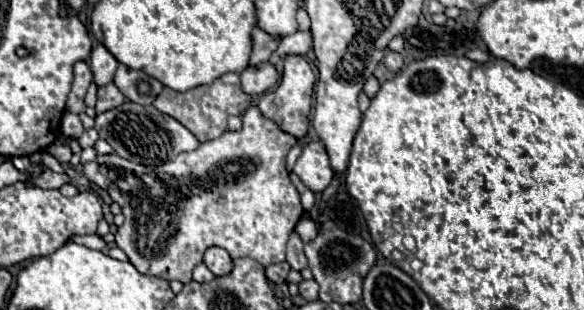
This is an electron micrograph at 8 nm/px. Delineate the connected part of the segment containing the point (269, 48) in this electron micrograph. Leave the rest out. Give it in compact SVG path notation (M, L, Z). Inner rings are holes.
M259 26L253 30L251 34L253 38L253 54L251 54L251 64L259 64L269 60L269 56L277 50L281 38L279 36L267 36L267 32L263 32Z

